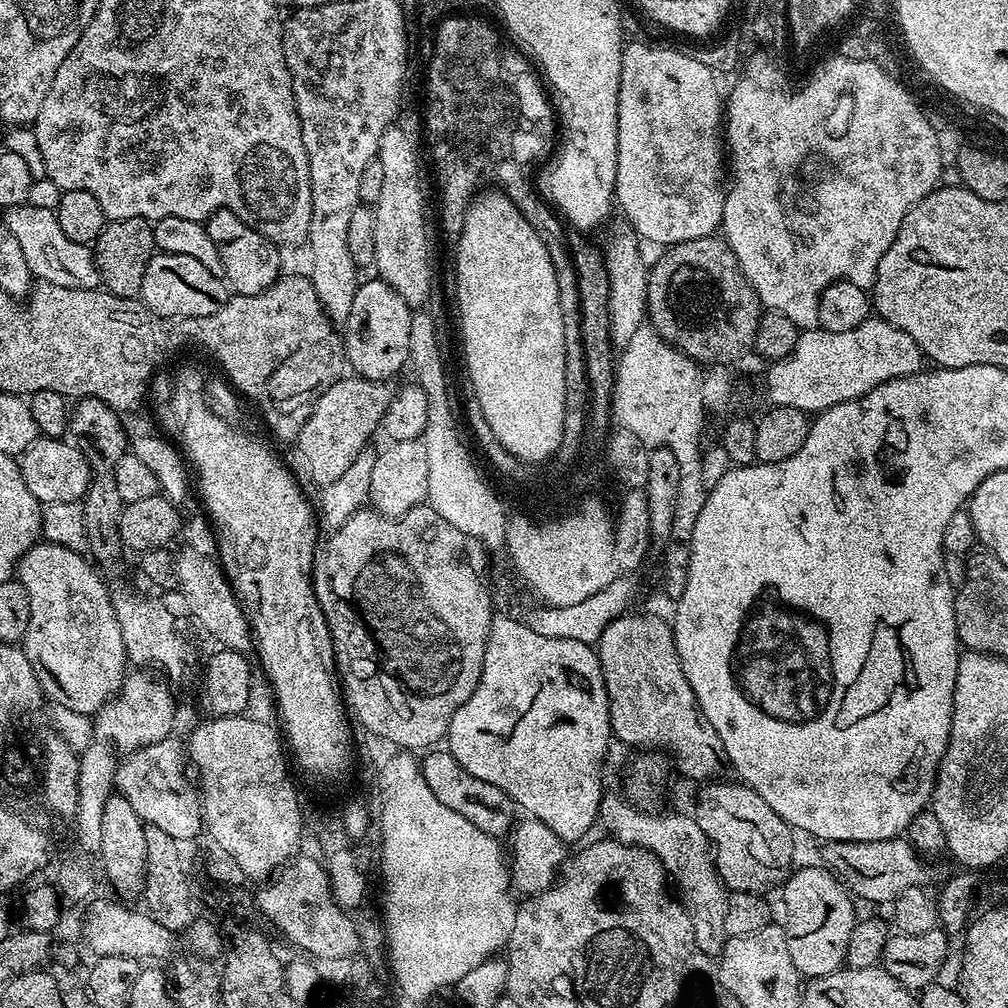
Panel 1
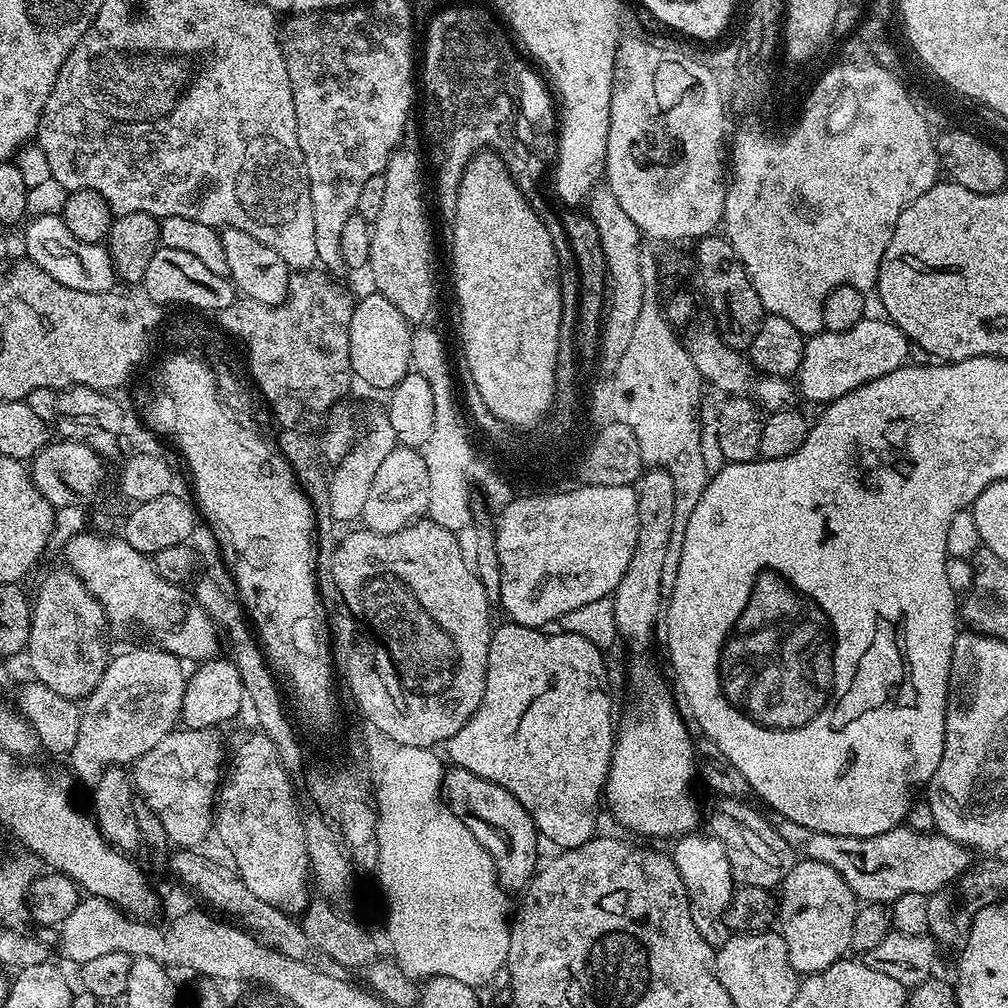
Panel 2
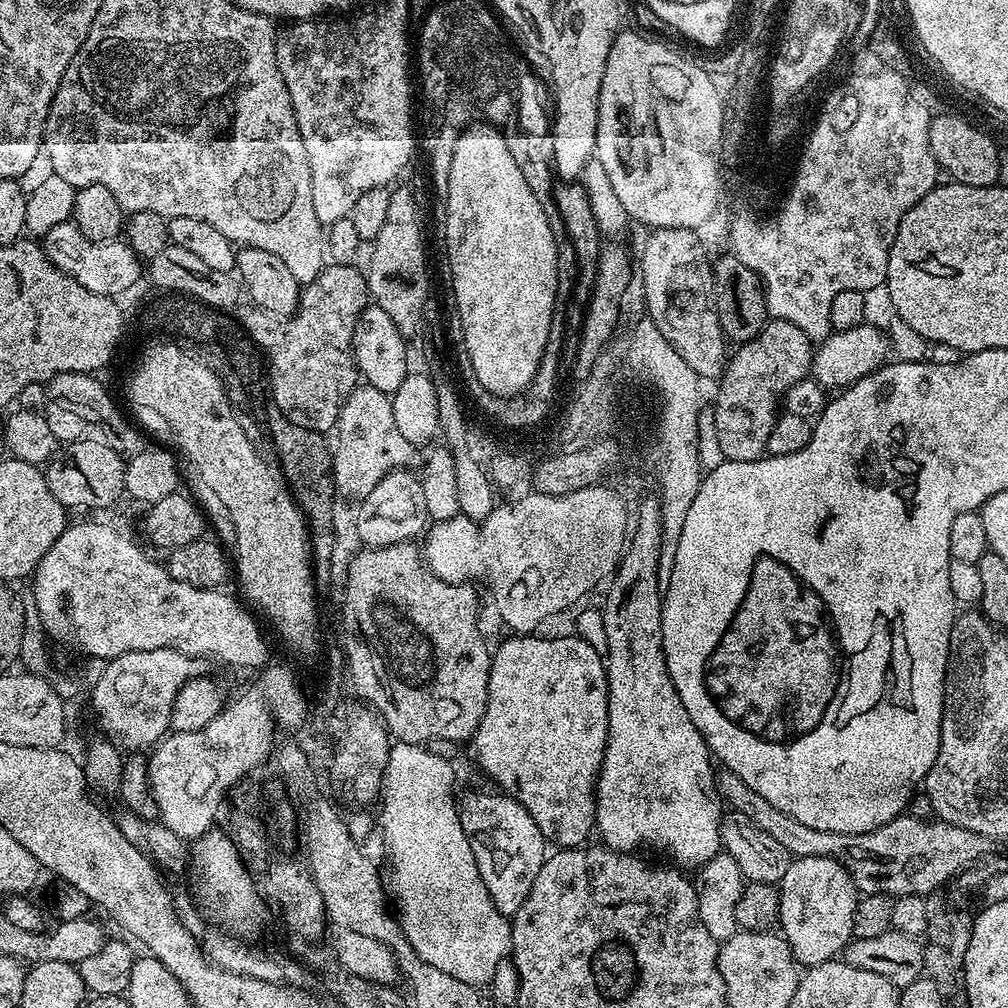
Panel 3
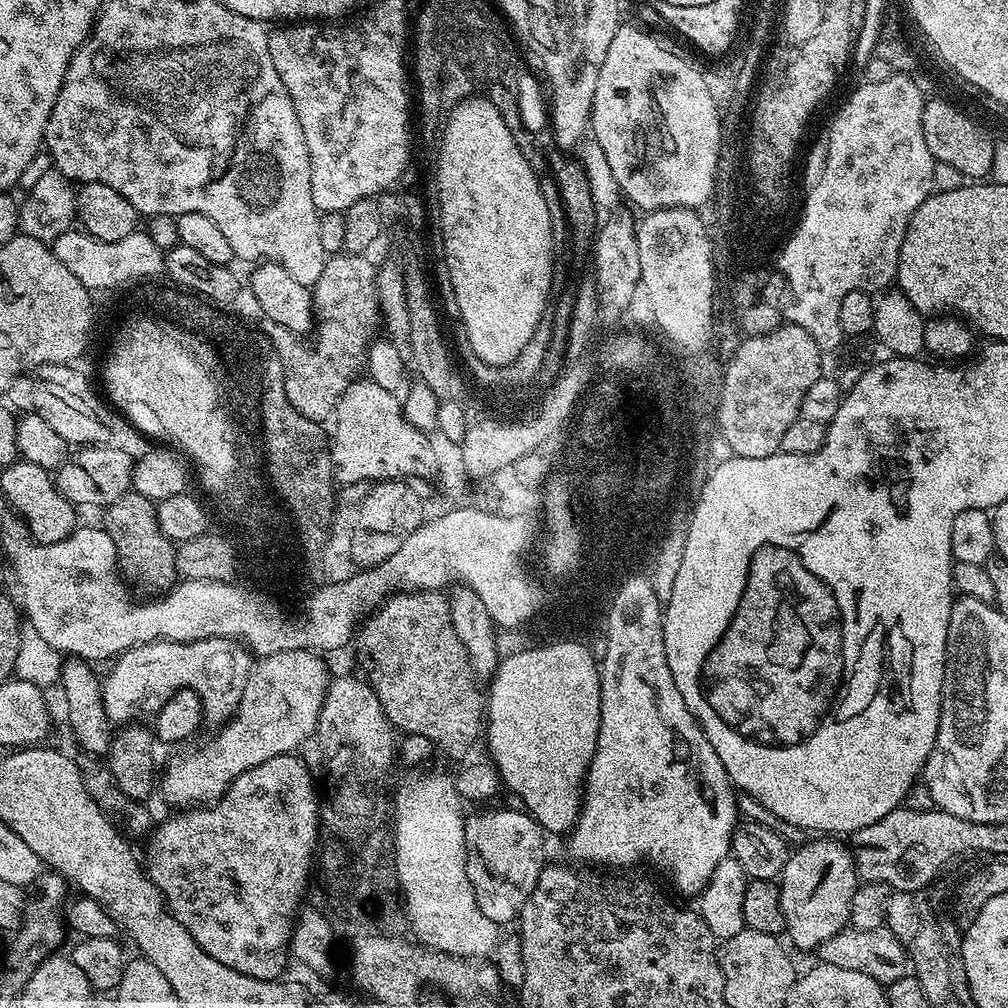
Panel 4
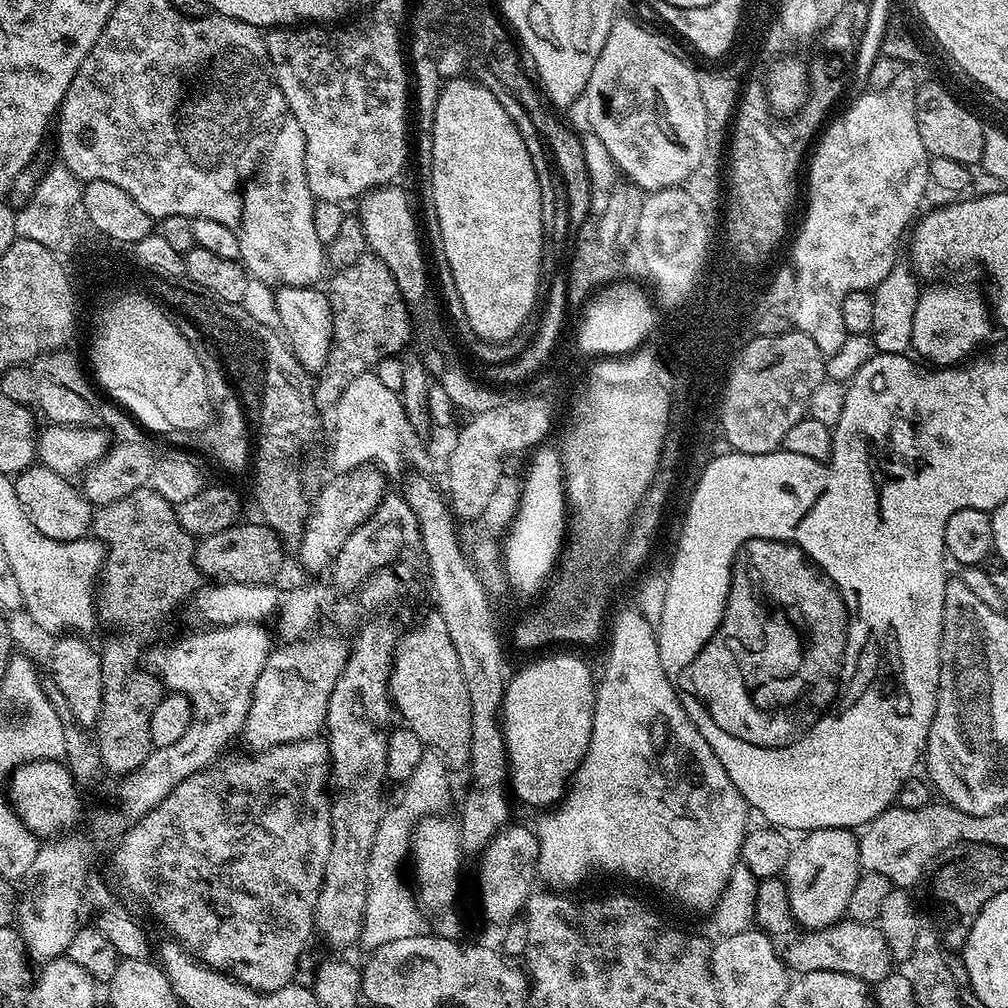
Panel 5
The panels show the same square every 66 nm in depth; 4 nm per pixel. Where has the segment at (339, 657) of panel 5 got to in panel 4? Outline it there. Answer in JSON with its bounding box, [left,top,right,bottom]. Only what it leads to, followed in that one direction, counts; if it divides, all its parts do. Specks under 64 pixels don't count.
[158,650,330,810]

